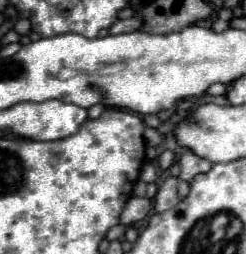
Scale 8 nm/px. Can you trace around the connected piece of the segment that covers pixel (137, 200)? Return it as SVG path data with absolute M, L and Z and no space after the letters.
M131 197L127 201L127 205L123 207L123 213L121 213L121 225L133 225L137 221L141 221L151 209L151 201L147 197Z

